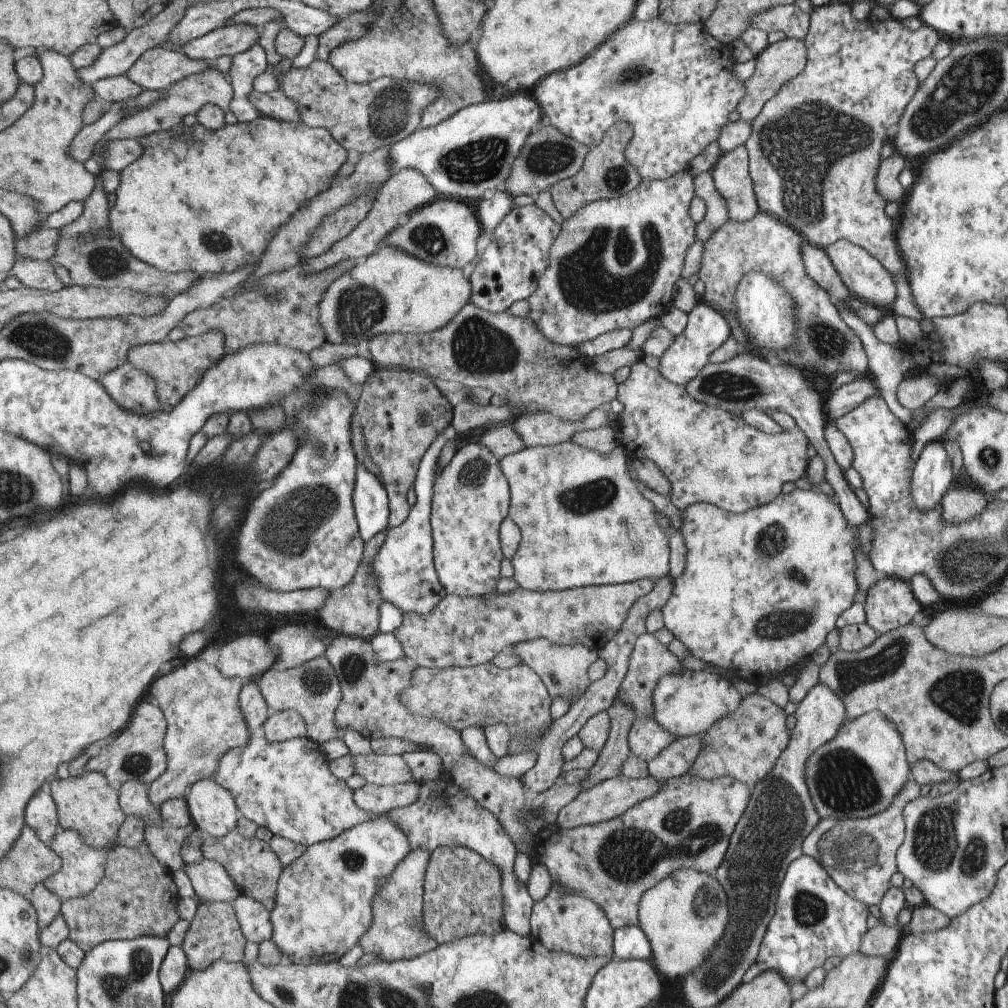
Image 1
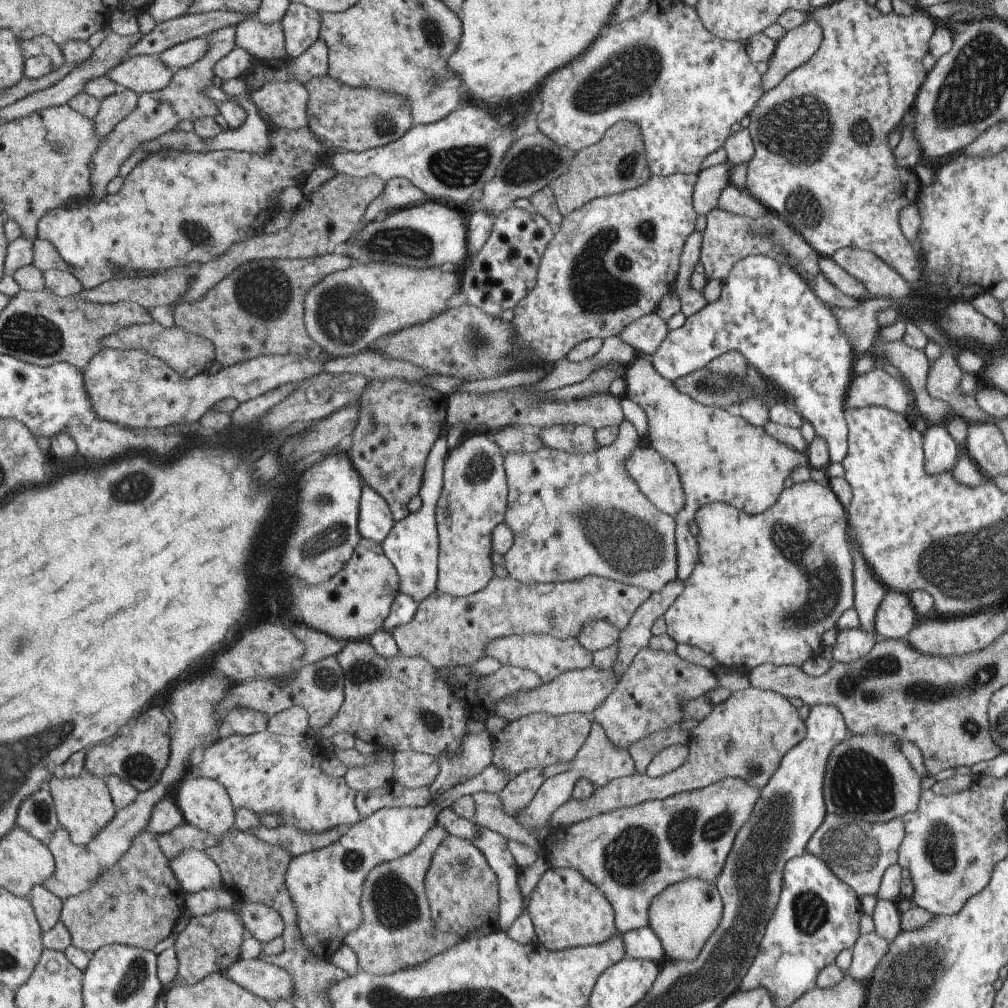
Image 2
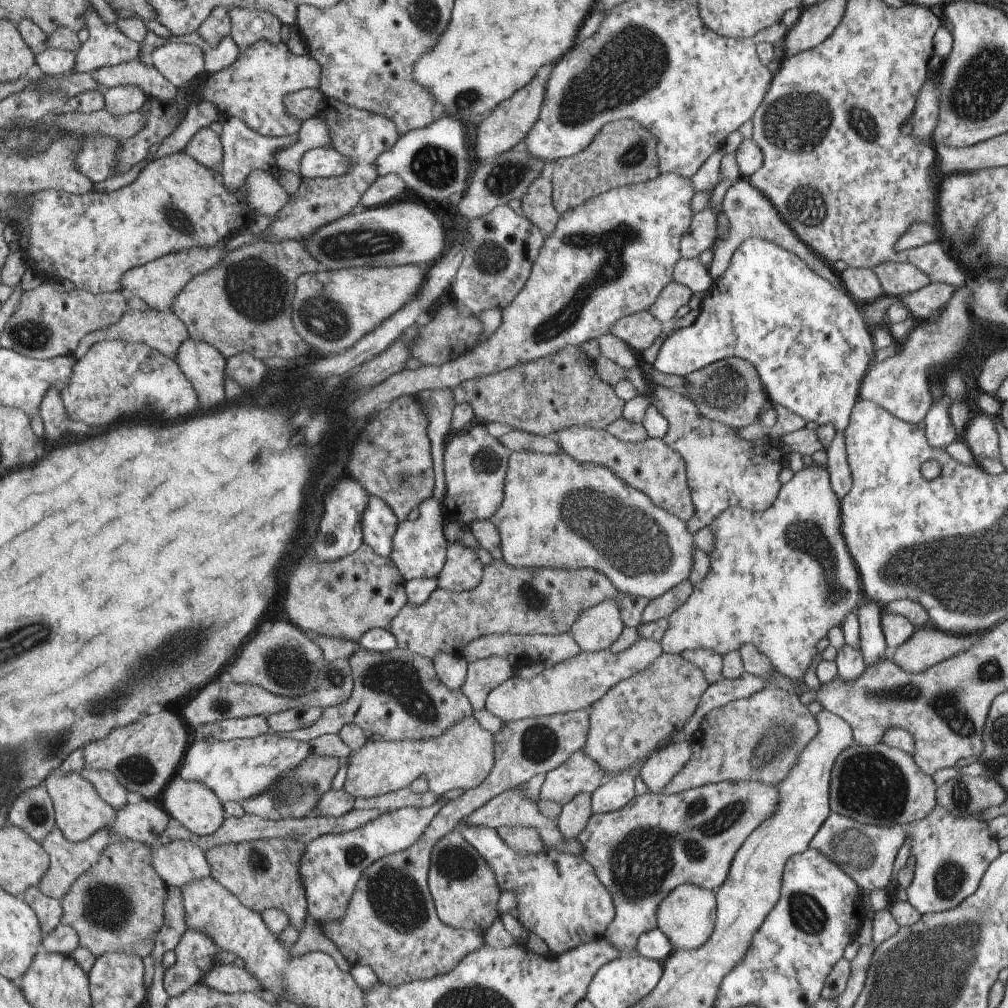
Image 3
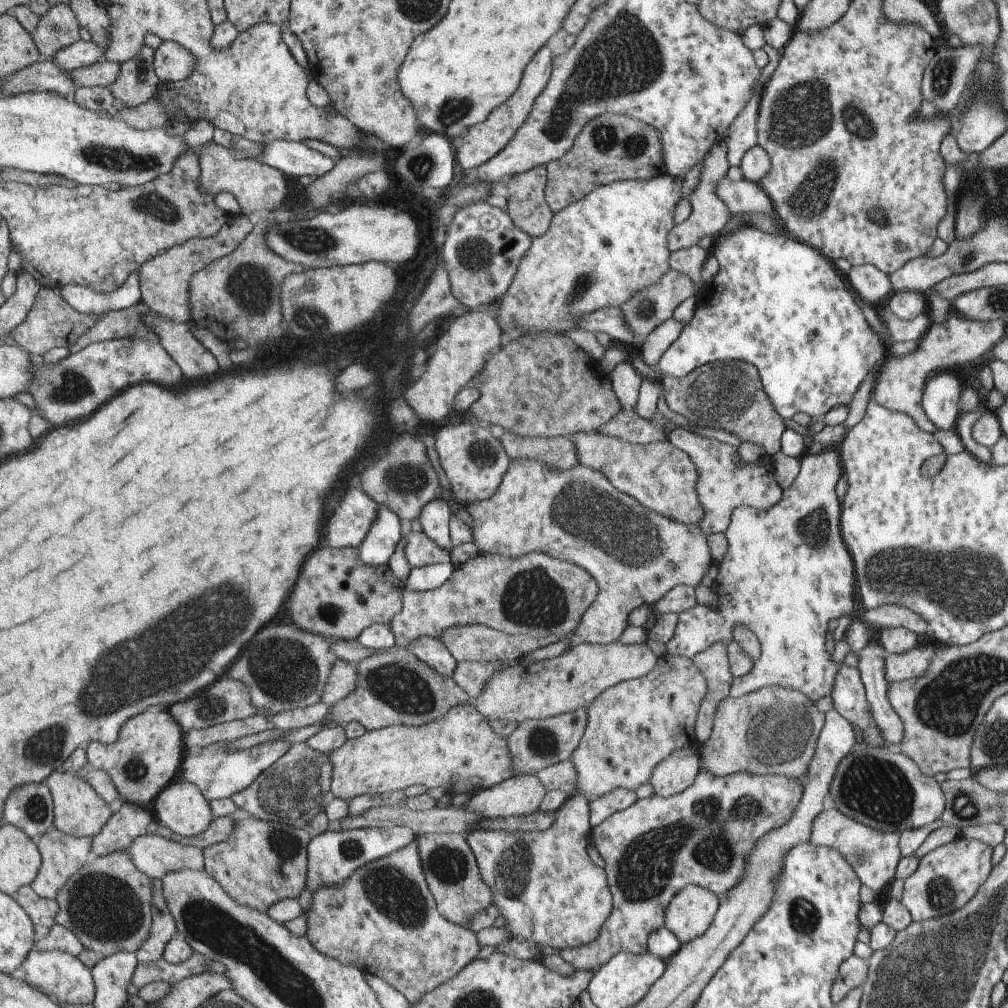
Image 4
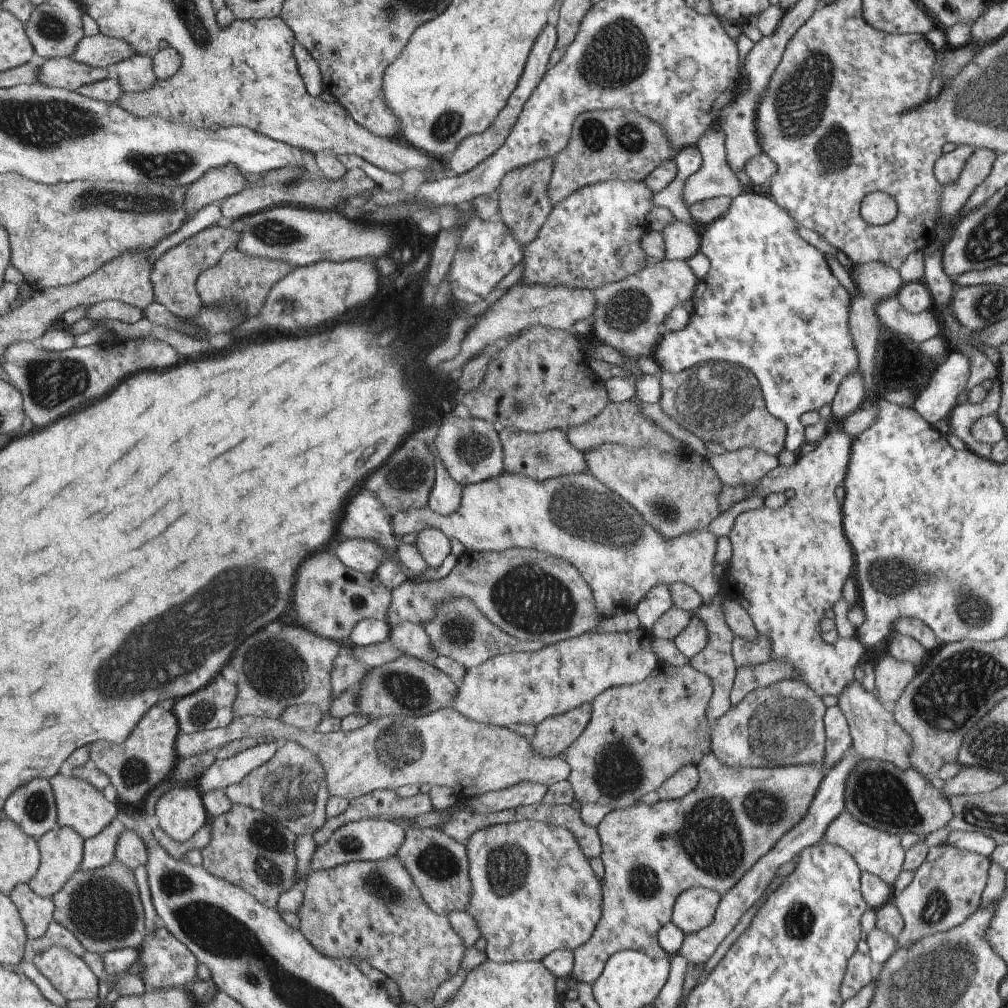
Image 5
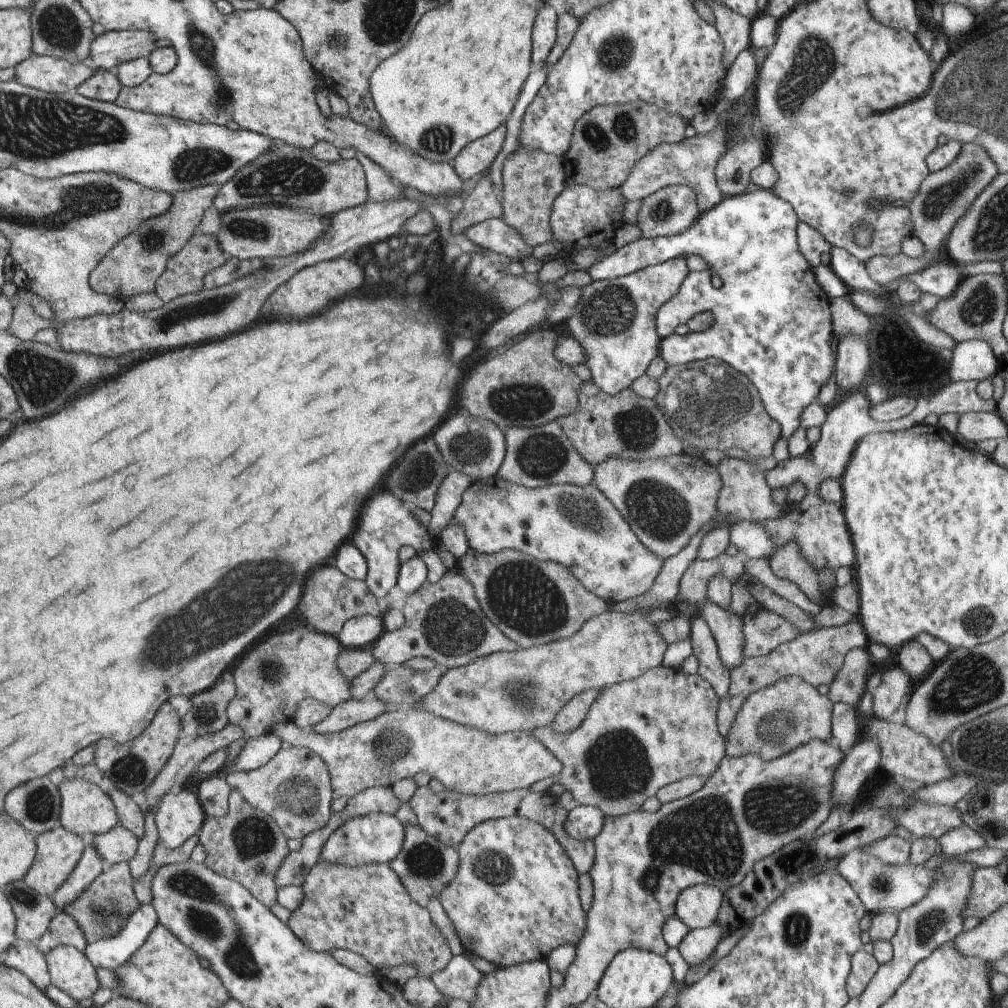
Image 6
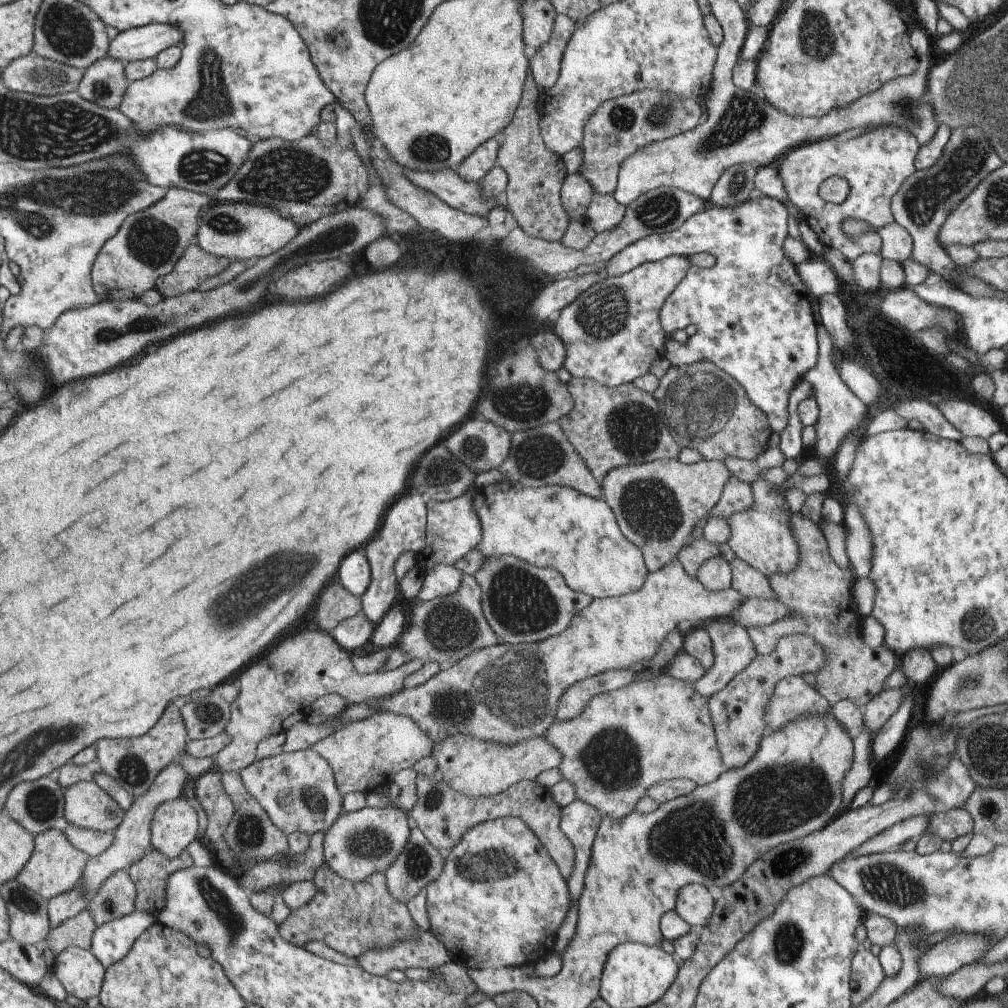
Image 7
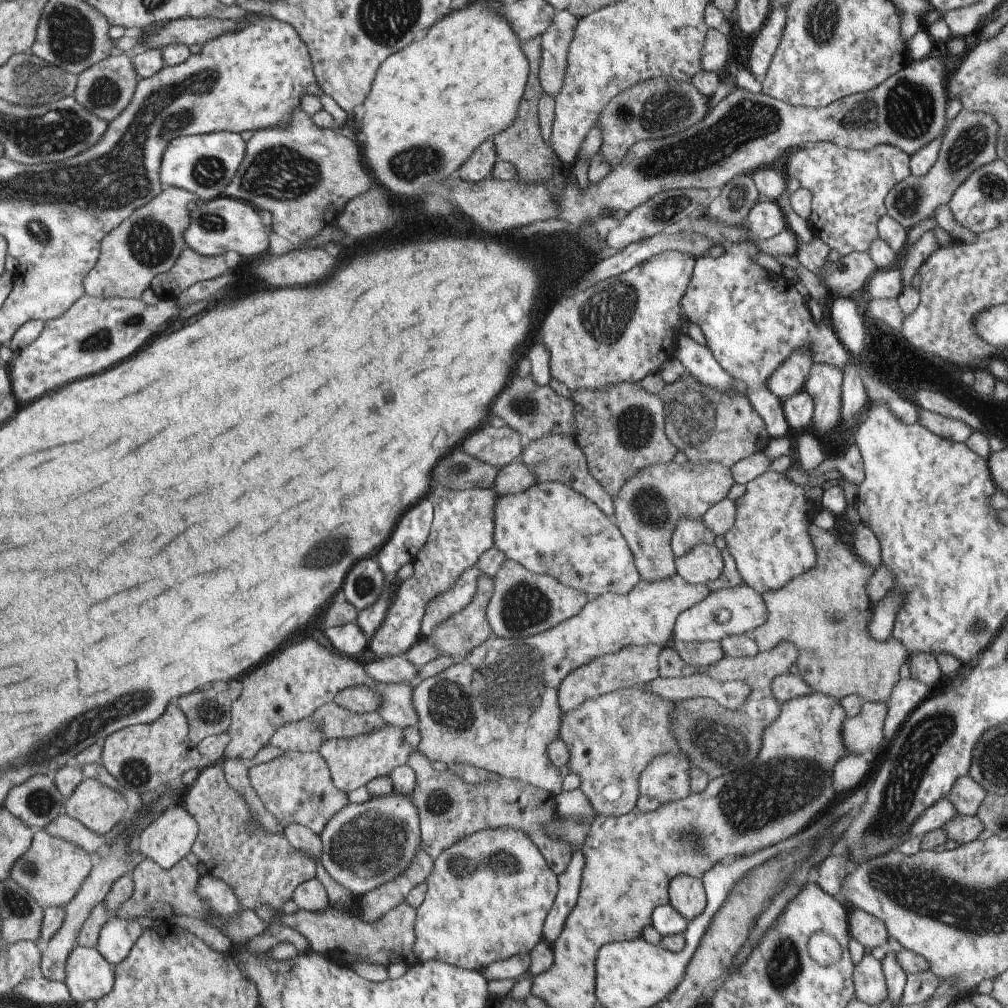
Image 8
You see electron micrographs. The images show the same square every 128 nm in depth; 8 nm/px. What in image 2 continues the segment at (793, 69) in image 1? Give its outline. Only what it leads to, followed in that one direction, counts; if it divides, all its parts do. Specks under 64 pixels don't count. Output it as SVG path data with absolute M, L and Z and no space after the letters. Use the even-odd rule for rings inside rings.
M810 14L808 20L801 26L785 32L776 41L767 61L767 70L761 75L762 92L771 90L788 72L807 62L817 50L821 39L821 29Z

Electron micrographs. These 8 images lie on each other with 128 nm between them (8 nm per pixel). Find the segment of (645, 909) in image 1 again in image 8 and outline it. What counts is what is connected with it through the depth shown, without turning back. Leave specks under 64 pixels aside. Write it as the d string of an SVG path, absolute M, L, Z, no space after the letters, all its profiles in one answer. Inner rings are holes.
M677 875L668 886L669 905L687 922L693 920L706 907L706 894L701 879Z

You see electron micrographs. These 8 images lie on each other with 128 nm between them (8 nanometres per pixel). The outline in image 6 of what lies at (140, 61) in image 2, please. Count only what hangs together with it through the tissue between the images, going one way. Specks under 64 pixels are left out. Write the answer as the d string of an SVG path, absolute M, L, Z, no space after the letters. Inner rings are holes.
M33 55L14 66L13 80L40 91L64 93L75 91L93 73L85 64L50 56Z

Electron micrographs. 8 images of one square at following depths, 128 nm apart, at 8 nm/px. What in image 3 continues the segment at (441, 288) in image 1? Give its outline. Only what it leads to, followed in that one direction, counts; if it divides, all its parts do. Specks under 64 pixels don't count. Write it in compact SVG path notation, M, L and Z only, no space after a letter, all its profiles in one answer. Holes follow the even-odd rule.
M428 265L347 267L319 270L296 278L290 318L297 334L311 344L314 356L336 355L352 347L385 318L405 306L424 283Z

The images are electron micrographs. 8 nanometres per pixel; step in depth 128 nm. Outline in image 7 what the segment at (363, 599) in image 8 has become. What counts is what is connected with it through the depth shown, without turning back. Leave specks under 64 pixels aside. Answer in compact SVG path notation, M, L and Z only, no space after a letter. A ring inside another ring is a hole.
M362 547L351 552L351 556L347 554L337 568L337 580L347 592L361 598L367 588L370 568L363 554Z

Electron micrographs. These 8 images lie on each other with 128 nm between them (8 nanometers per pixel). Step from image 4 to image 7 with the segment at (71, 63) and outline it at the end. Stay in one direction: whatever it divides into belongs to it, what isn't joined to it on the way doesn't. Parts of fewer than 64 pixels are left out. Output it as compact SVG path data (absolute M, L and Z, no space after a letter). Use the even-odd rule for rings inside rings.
M161 23L118 31L108 42L106 56L122 63L153 59L164 48L177 44L181 37L182 34L175 27Z

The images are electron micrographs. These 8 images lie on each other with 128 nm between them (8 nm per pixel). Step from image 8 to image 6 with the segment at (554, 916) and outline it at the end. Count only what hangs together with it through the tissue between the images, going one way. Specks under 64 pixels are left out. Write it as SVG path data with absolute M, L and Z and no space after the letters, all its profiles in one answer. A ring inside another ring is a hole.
M577 805L567 813L564 829L572 838L586 841L602 830L602 818L605 815L597 807Z

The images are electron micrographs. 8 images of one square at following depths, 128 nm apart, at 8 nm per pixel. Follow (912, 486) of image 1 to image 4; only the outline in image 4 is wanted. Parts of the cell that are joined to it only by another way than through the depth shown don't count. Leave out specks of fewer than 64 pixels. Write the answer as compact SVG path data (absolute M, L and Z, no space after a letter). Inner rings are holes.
M939 372L925 382L921 410L939 431L954 429L960 398L959 379L955 374Z

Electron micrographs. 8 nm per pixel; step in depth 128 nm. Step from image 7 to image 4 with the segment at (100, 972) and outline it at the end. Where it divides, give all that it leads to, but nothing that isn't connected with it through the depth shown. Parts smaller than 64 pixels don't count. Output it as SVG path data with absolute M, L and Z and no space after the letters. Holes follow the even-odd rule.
M29 951L22 962L24 981L54 1002L63 1005L92 1004L94 999L94 980L90 969L83 966L77 957L65 951Z

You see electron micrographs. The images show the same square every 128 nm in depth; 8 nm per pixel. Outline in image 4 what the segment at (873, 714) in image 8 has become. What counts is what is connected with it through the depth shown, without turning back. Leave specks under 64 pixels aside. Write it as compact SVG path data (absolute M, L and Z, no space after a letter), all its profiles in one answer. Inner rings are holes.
M922 640L917 648L911 648L909 652L885 654L883 658L883 676L886 684L907 682L911 678L922 676L938 646L937 643L929 644L927 640Z

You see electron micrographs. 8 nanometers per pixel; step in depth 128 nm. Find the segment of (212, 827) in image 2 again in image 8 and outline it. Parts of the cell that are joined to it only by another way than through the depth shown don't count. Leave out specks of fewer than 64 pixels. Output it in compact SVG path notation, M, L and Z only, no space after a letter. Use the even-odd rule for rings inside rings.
M169 805L139 832L137 850L162 869L171 868L190 852L197 829L187 809Z

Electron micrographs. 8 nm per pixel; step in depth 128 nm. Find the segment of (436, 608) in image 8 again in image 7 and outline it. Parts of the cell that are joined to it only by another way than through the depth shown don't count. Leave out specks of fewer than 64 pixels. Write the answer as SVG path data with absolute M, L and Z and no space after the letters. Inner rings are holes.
M437 563L423 576L421 590L416 594L415 600L428 601L435 597L451 594L460 583L462 573L453 565Z

